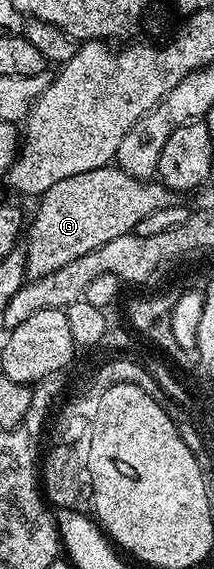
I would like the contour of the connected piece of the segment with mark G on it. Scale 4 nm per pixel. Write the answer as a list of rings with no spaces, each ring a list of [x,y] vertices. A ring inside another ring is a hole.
[[[107,166],[88,170],[84,174],[72,174],[72,178],[64,178],[56,182],[37,201],[38,209],[34,212],[34,221],[29,221],[28,231],[24,236],[24,251],[26,253],[26,274],[29,279],[38,280],[44,274],[52,274],[52,270],[60,270],[60,266],[68,266],[68,262],[76,262],[88,250],[96,250],[104,246],[104,242],[112,242],[112,238],[120,238],[124,234],[137,229],[140,218],[148,218],[158,208],[167,208],[175,203],[175,193],[171,192],[161,182],[153,179],[137,180],[117,166]]]

